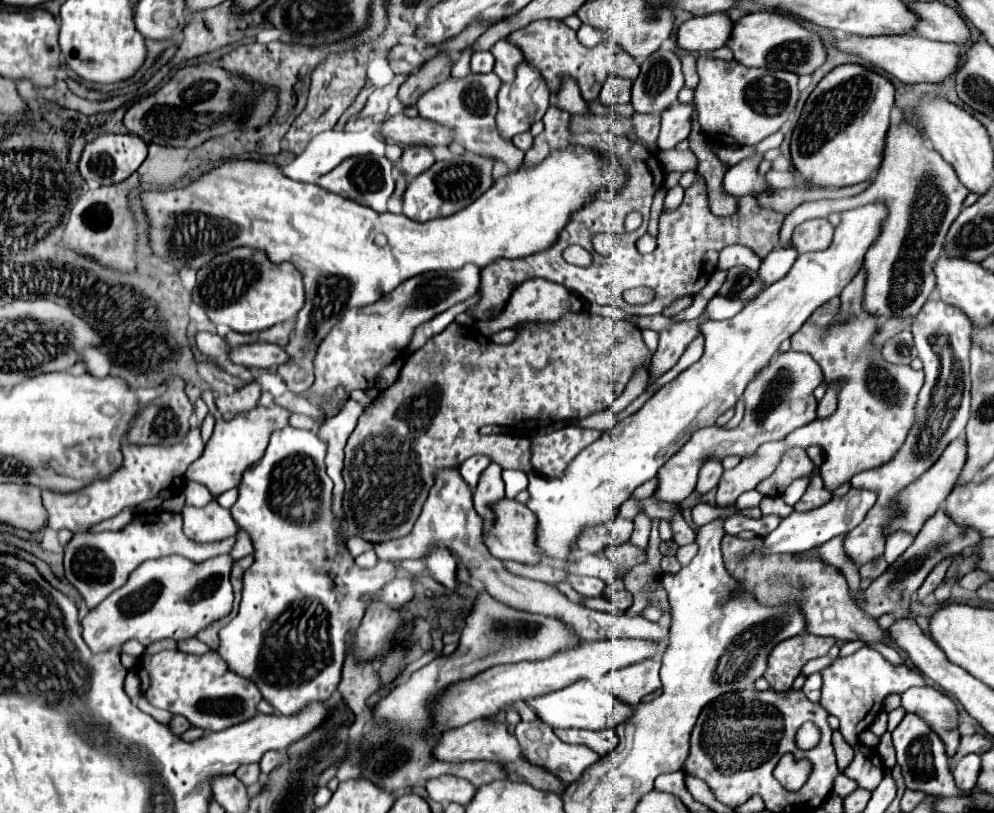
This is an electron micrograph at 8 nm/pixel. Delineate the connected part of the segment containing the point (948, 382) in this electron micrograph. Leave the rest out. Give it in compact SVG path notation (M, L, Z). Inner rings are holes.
M928 299L912 323L912 335L918 349L918 357L924 363L926 383L918 397L916 425L908 433L898 455L870 471L862 471L852 477L852 487L870 489L878 493L876 505L868 511L864 521L850 531L844 541L844 549L854 559L854 563L864 565L874 561L884 553L884 529L894 517L892 499L912 481L916 481L934 461L942 455L950 441L954 441L966 427L970 419L970 345L972 345L972 325L960 309L954 305L944 305L940 299Z

